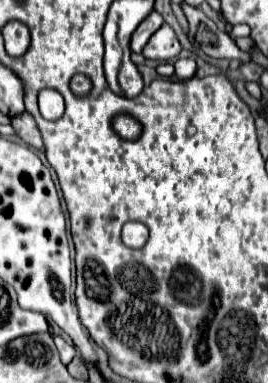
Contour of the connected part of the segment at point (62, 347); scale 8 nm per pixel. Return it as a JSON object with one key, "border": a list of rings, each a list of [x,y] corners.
{"border":[[[53,334],[53,340],[55,340],[57,350],[59,350],[59,354],[61,354],[61,362],[63,362],[63,364],[69,364],[69,360],[71,360],[73,354],[75,354],[75,348],[73,348],[71,344],[67,344],[63,338],[55,336],[55,334]]]}

